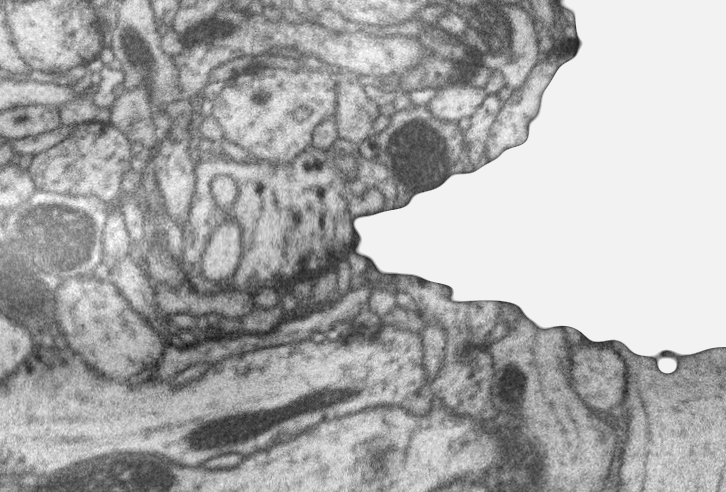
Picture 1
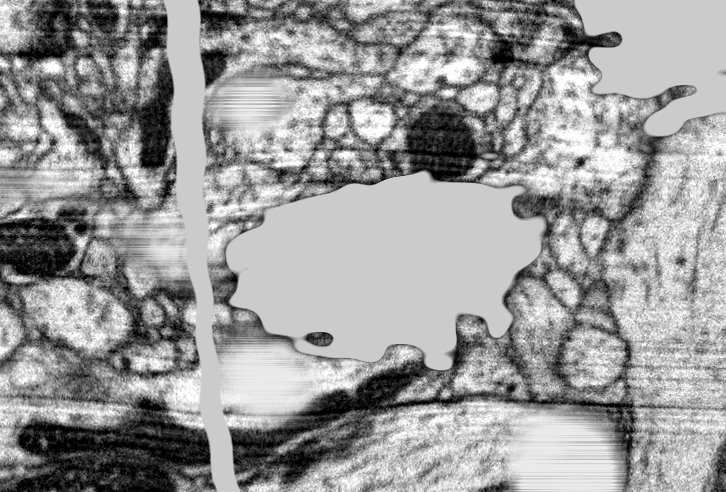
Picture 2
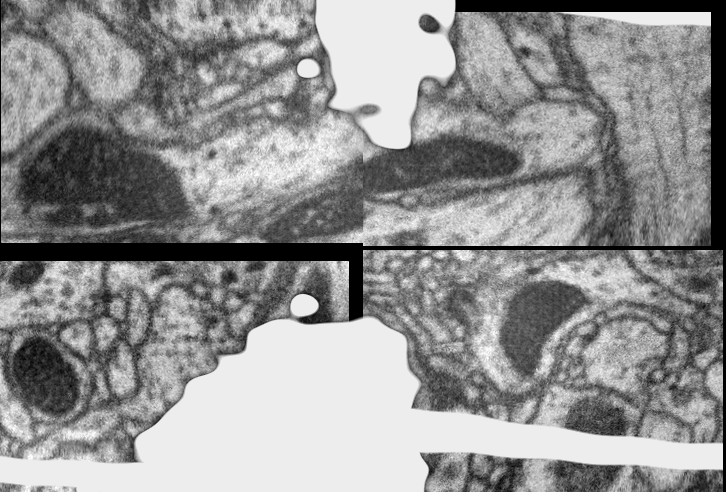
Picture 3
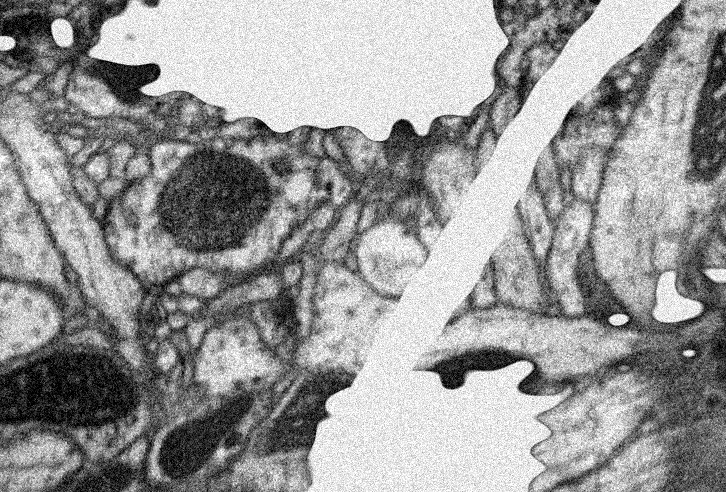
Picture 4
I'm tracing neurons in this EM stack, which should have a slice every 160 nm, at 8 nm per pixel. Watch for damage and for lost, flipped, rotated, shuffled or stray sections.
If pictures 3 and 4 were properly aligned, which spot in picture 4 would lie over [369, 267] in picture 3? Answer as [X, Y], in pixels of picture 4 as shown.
[2, 28]

